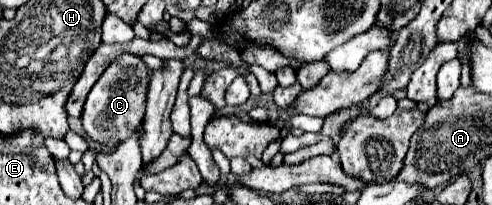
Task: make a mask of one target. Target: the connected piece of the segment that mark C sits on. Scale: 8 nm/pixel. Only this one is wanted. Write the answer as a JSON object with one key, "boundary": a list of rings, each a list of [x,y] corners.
{"boundary":[[[130,53],[118,55],[100,75],[100,79],[96,81],[84,103],[80,121],[88,139],[106,145],[108,149],[116,149],[122,141],[126,141],[132,135],[132,131],[136,131],[144,121],[148,83],[150,83],[150,71],[142,61],[142,57]]]}

